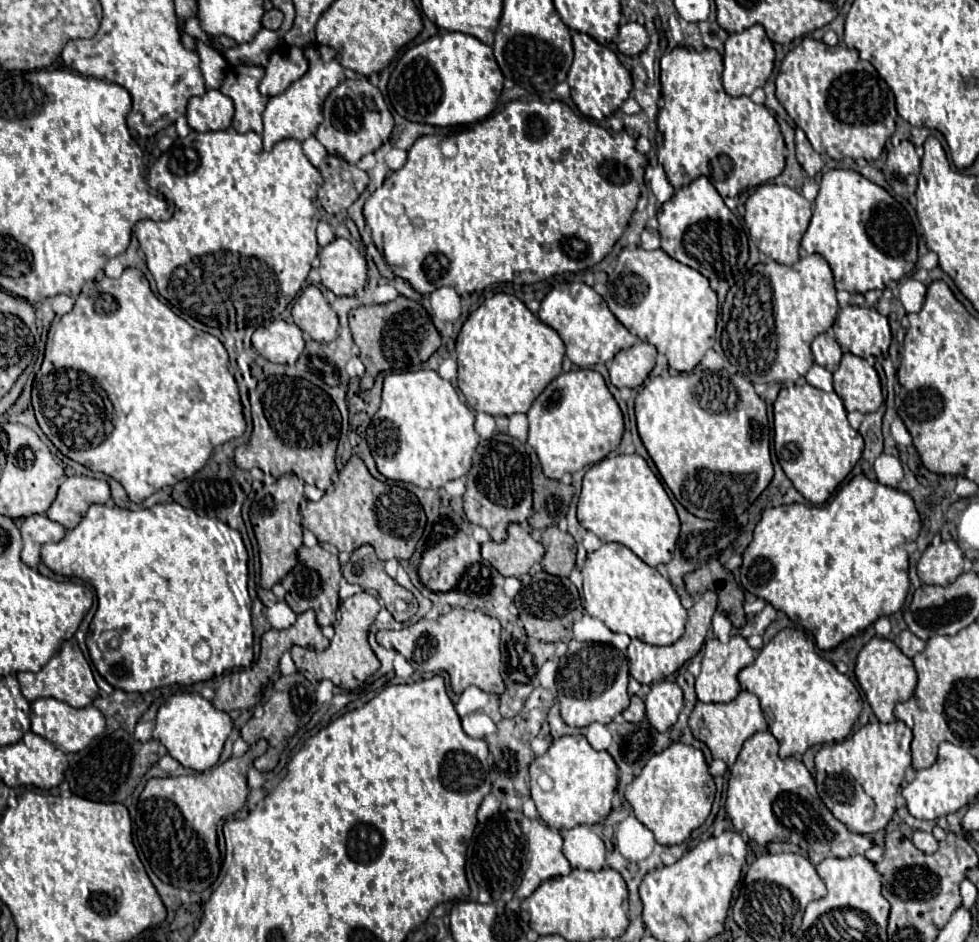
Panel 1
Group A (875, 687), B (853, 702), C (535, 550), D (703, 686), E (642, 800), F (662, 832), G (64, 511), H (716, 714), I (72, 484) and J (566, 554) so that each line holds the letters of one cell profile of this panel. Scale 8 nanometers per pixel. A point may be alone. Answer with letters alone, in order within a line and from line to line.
A
B
C
D
E F
G I
H
J

